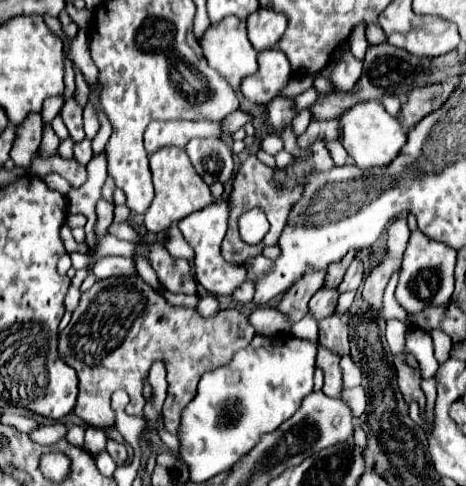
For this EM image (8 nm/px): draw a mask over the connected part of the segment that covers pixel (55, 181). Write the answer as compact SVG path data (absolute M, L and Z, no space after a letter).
M52 173L43 178L46 185L53 190L59 191L63 195L66 195L70 192L71 187L66 179L61 177L59 174Z

